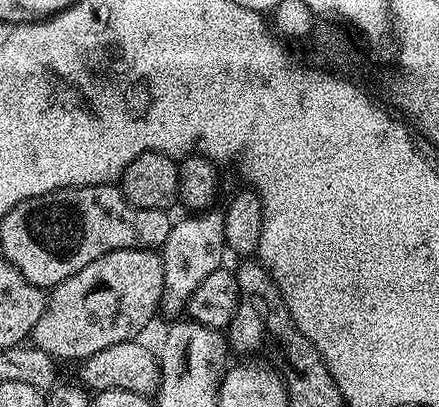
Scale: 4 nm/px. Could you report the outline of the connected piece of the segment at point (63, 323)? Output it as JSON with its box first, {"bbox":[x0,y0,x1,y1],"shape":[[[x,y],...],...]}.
{"bbox":[31,250,164,361],"shape":[[[115,250],[49,292],[42,316],[34,325],[31,344],[58,361],[83,361],[112,345],[135,340],[159,310],[164,273],[161,256],[146,250]]]}

